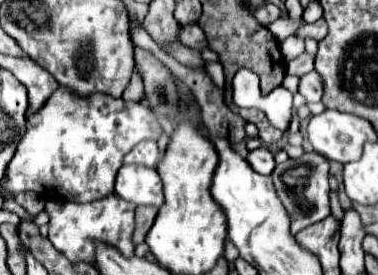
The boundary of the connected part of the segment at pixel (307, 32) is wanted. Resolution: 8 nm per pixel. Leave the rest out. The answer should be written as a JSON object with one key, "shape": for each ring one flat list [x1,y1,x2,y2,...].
{"shape":[[320,18,318,22,314,22,314,24,302,24,302,26,298,28,296,36,302,38,302,40,306,40,306,38,314,38,316,42,320,42,320,40,326,36,326,24,324,24,322,18]]}

